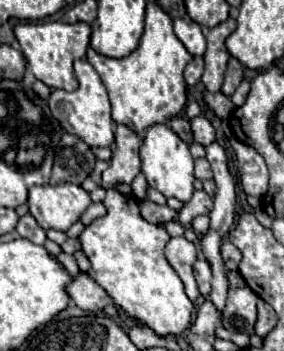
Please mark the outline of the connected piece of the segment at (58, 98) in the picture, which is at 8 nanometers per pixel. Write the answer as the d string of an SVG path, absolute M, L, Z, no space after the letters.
M76 60L74 66L82 66L82 74L78 72L78 88L74 92L64 92L64 90L52 90L50 98L48 98L48 106L52 116L56 116L56 120L60 122L60 126L74 134L80 136L80 140L84 140L90 148L98 148L98 146L110 146L114 142L114 130L112 130L112 118L110 118L110 102L108 102L108 94L106 88L100 80L100 76L96 74L96 70L90 66L88 60Z

